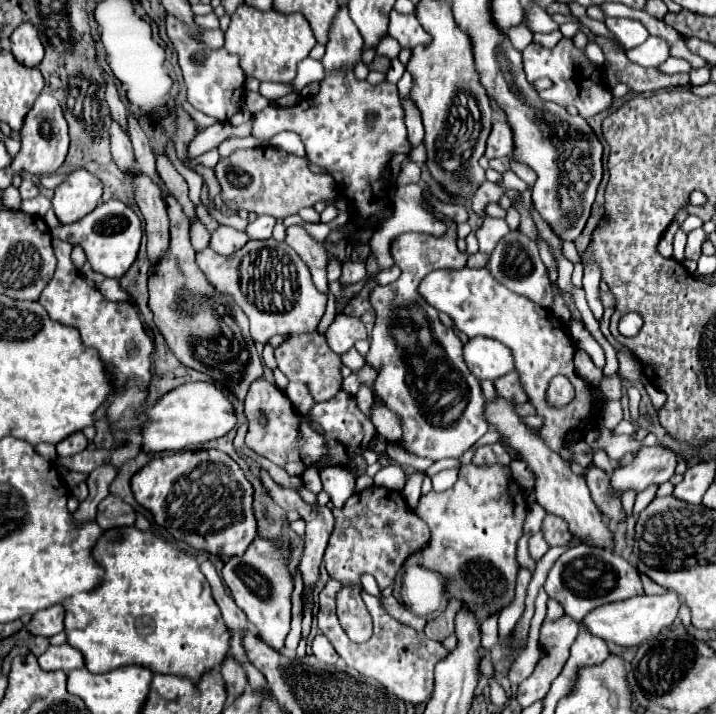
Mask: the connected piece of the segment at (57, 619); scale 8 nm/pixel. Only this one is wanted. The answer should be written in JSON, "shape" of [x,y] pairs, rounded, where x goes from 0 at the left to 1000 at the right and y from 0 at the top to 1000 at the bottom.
{"shape":[[[71,849],[66,854],[57,854],[54,860],[46,863],[46,871],[41,871],[41,885],[43,888],[54,888],[54,891],[77,891],[88,882],[88,868],[91,868],[91,852],[82,849]]]}

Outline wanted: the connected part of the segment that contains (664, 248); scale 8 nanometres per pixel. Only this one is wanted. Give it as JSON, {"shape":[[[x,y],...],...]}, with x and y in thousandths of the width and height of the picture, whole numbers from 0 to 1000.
{"shape":[[[939,312],[927,325],[920,339],[920,353],[930,361],[937,361],[940,357],[940,336],[950,315]]]}

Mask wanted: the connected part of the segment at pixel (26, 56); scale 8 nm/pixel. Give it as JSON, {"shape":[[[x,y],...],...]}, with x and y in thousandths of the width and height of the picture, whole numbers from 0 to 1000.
{"shape":[[[41,31],[29,34],[15,48],[15,73],[32,92],[52,92],[60,84],[60,62],[52,39]]]}

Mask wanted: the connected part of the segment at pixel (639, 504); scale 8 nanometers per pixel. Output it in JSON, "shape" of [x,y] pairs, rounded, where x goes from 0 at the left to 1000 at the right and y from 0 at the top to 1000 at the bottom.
{"shape":[[[912,678],[888,695],[883,714],[884,721],[892,721],[905,709],[909,700],[915,697],[918,685],[919,679]]]}

